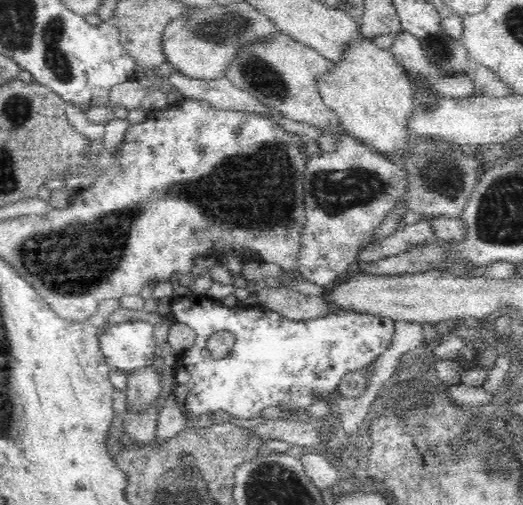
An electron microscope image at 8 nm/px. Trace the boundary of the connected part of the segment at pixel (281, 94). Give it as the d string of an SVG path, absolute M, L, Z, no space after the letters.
M283 33L268 42L246 46L236 57L226 79L240 90L248 92L264 106L276 108L294 122L318 128L324 135L336 134L338 138L344 135L340 117L325 105L318 85L319 79L330 75L334 66L316 49L308 48Z

